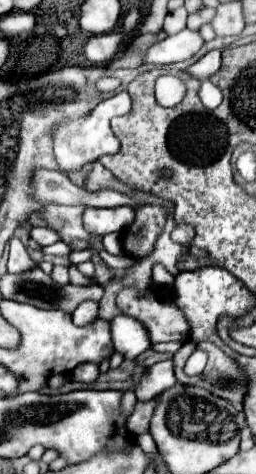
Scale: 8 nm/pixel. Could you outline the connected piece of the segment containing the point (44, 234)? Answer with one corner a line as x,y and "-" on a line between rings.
34,226
30,236
40,244
40,246
48,246
48,244
54,244
54,242
60,242
60,234
54,230
54,228
48,228
48,226

